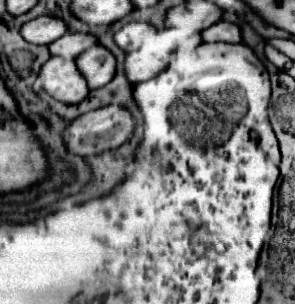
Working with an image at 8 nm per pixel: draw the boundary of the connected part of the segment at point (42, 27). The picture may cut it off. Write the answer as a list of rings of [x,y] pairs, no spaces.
[[[38,16],[22,26],[22,36],[32,44],[52,44],[68,30],[66,22],[56,16]]]

